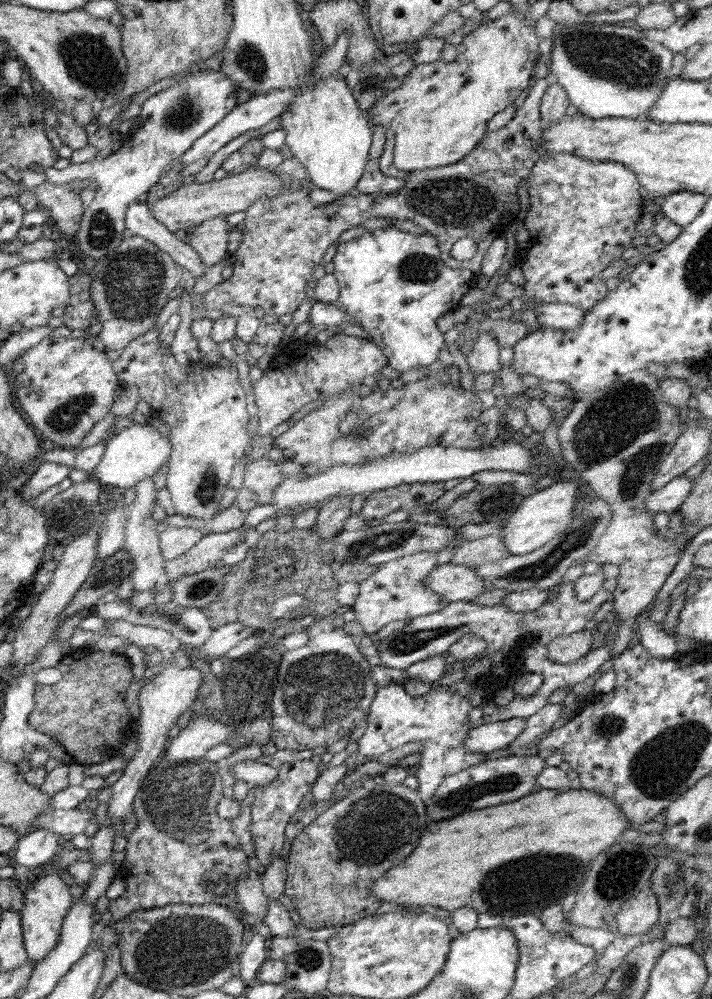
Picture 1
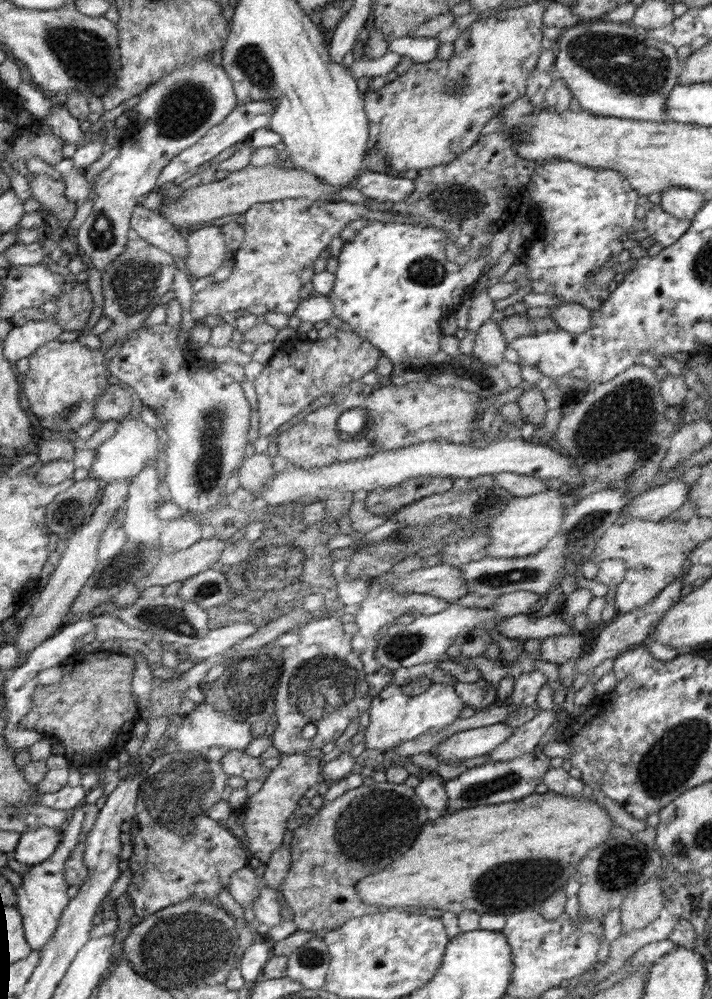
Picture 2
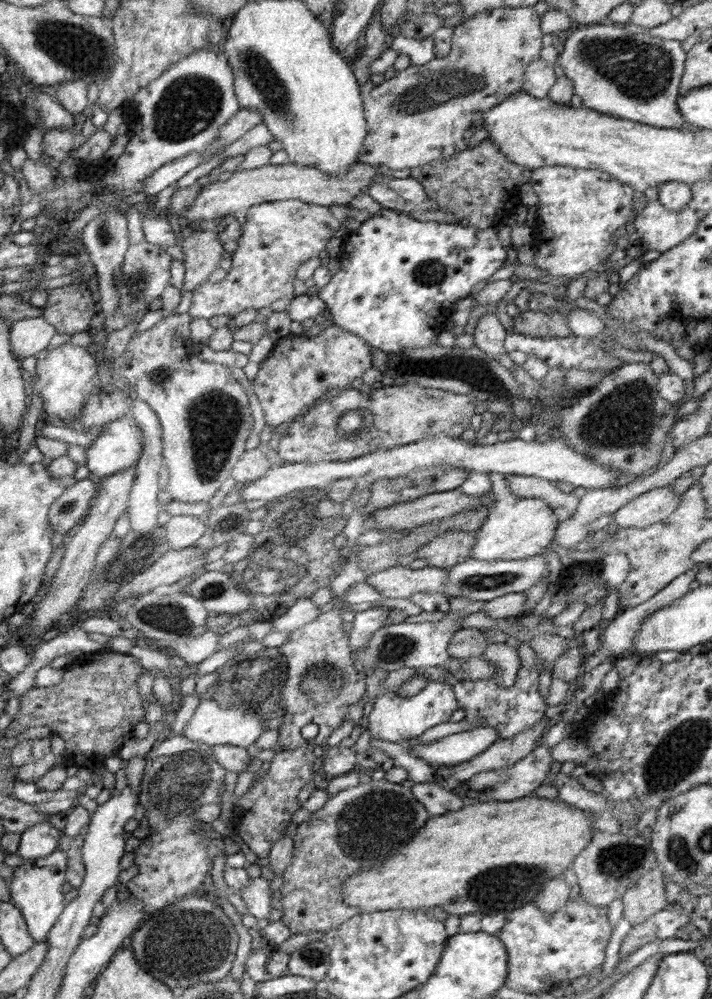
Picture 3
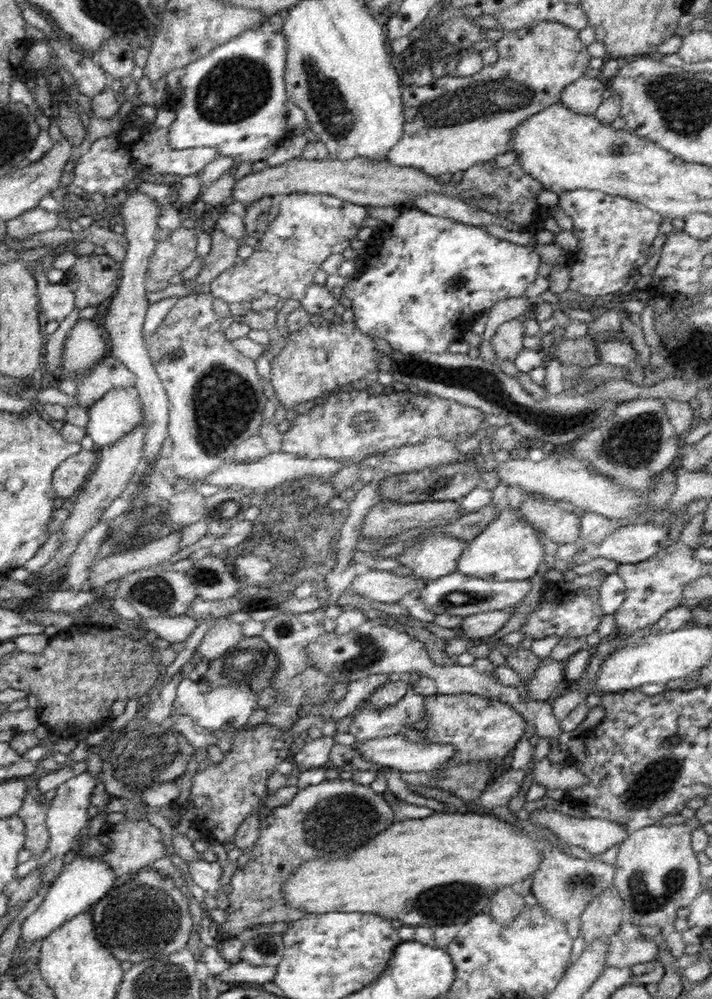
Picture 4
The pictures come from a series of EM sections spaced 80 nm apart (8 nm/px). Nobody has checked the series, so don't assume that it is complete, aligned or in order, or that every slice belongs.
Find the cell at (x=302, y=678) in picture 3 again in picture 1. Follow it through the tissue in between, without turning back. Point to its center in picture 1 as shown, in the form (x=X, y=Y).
(x=323, y=690)

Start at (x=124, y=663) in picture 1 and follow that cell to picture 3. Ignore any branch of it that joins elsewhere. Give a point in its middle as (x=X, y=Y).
(x=96, y=708)

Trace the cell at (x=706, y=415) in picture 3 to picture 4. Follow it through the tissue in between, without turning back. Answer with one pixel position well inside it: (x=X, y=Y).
(x=703, y=450)

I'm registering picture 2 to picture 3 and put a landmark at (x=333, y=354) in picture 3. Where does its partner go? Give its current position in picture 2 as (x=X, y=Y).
(x=333, y=354)

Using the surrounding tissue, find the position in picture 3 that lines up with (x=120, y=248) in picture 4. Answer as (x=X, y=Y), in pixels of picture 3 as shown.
(x=94, y=275)

